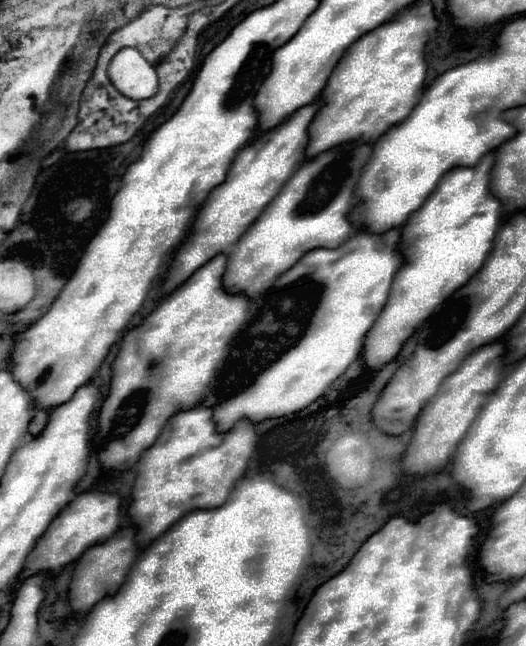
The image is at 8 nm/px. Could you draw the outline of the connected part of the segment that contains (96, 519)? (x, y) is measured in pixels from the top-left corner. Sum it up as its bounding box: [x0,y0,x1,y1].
[19,490,121,580]

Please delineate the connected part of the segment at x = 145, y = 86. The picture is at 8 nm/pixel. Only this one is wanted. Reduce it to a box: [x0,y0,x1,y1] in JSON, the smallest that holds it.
[107,48,157,100]

